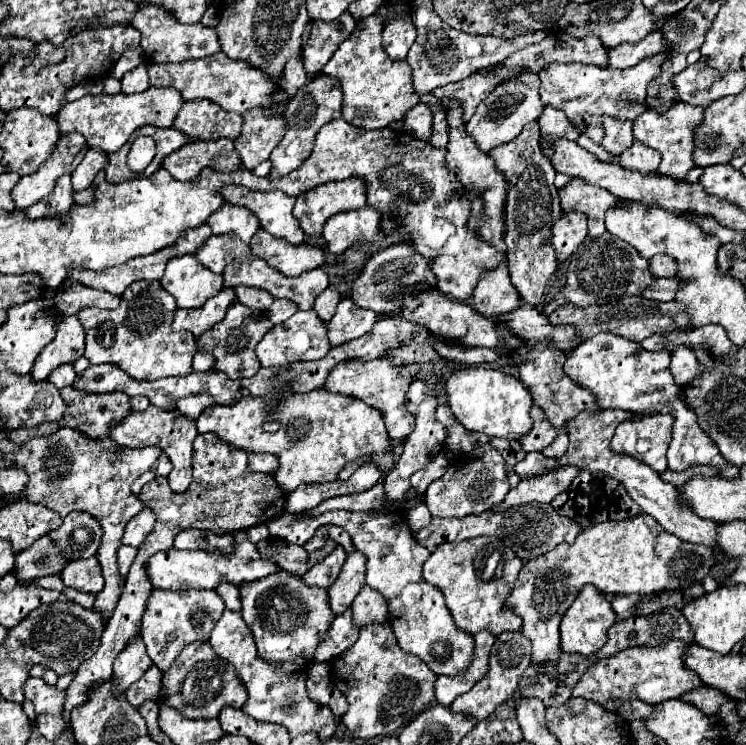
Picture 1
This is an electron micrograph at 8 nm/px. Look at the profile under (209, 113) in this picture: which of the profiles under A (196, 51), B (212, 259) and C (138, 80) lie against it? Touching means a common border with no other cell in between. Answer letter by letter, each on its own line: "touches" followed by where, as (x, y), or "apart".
A: apart
B: apart
C: apart

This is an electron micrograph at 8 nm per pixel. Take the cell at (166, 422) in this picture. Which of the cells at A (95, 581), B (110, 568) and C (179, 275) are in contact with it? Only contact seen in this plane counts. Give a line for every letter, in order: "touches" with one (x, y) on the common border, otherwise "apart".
A: apart
B: touches (134, 447)
C: apart

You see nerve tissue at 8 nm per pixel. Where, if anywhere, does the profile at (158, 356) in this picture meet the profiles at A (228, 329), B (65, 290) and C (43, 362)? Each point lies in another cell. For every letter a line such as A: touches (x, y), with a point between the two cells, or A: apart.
A: touches (196, 345)
B: touches (95, 308)
C: touches (84, 333)

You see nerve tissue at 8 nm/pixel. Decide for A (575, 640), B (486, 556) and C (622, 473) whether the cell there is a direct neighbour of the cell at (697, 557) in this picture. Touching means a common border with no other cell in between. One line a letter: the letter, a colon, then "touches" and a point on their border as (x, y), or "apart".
A: touches (571, 605)
B: touches (509, 595)
C: touches (681, 538)

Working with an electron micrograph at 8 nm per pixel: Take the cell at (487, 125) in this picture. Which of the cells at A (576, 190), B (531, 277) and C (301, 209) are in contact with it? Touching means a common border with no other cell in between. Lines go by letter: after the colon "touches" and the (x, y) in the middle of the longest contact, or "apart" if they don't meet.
A: apart
B: touches (512, 138)
C: apart

